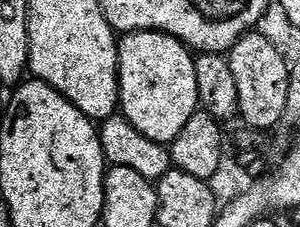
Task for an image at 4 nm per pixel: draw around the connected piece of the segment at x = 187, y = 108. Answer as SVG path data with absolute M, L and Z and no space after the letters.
M126 33L117 46L117 78L121 88L120 112L126 121L143 131L147 139L166 147L187 127L187 121L199 109L199 87L195 79L195 57L182 41L176 41L168 33Z

